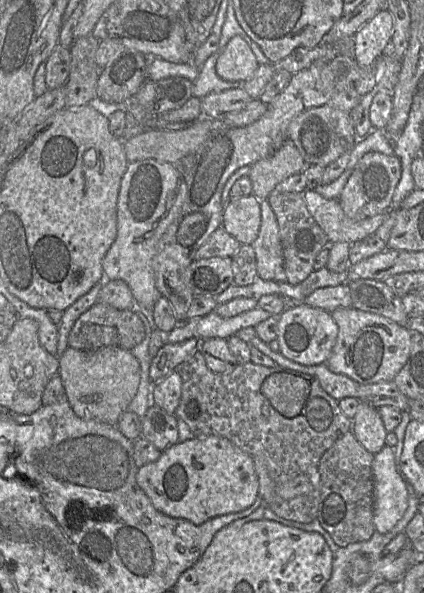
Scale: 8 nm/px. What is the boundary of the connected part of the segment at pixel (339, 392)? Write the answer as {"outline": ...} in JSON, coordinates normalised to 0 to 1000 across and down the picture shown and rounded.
{"outline":[[[606,567],[592,572],[587,582],[637,602],[656,617],[708,626],[750,639],[759,656],[795,676],[823,669],[844,671],[844,654],[849,648],[821,634],[781,627],[764,612],[722,617],[693,610],[667,600],[660,594],[639,590],[632,580]]]}

